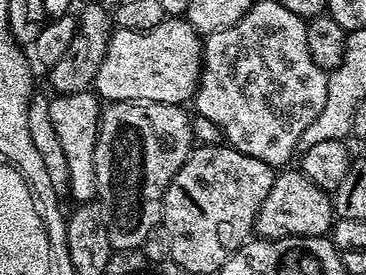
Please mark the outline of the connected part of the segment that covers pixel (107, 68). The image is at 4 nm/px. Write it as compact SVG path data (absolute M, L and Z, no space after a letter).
M168 17L157 25L157 29L148 31L116 30L108 41L101 69L96 75L93 87L100 100L111 103L178 103L180 105L194 100L195 90L201 85L201 76L205 62L205 43L199 32L193 29L183 17Z

